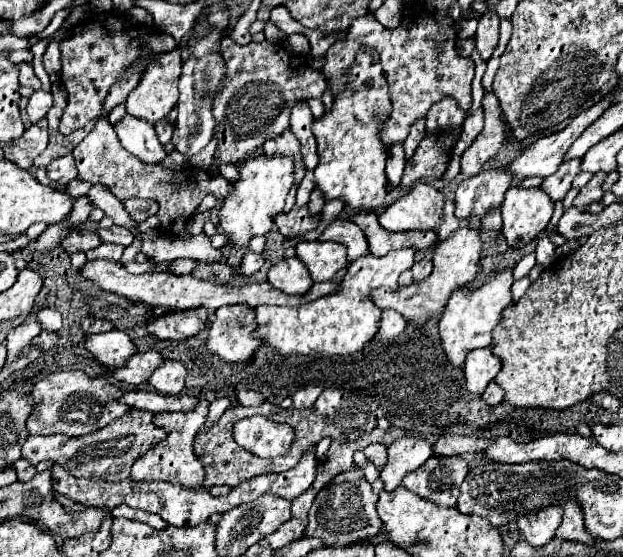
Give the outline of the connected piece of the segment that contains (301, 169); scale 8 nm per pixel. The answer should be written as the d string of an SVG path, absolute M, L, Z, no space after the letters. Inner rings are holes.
M291 129L281 133L279 137L267 139L263 145L263 151L267 155L291 155L295 159L295 183L301 183L307 169L305 169L303 155L301 155L301 143Z

